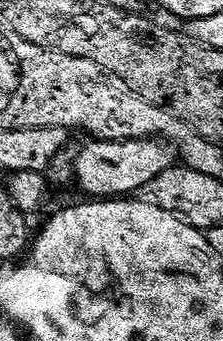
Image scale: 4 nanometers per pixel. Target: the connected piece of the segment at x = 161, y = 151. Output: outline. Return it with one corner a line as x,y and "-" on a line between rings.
143,137
137,141
98,141
92,139
89,142
88,146
85,144
81,148
76,164
75,184
80,185
81,191
89,193
87,196
92,199
120,199
125,195
139,194
140,189
146,187
146,183
150,183
150,179
158,179
158,175
162,175
162,171
166,171
174,164
173,146
164,139
151,137

